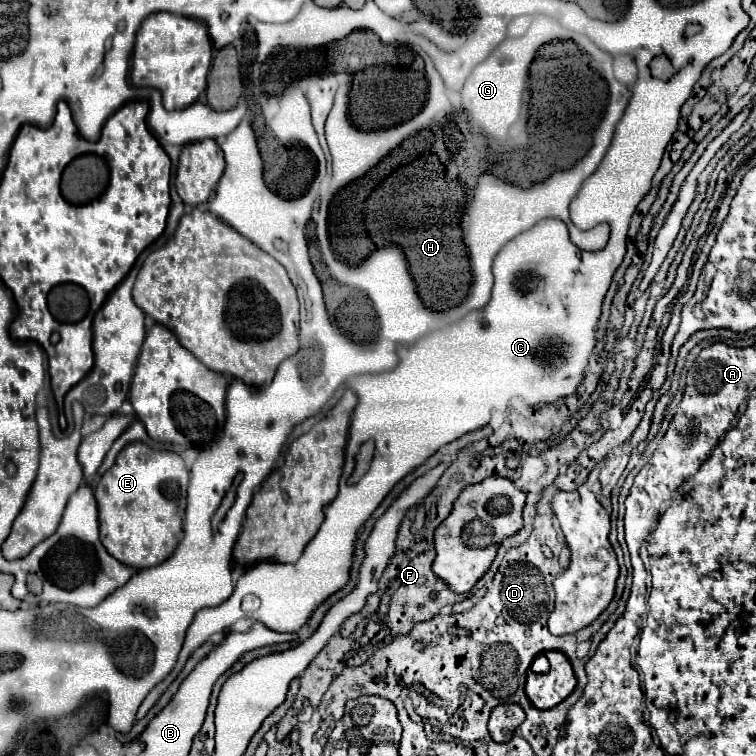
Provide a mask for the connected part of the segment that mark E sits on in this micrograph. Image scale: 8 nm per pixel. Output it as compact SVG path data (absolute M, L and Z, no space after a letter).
M144 442L124 446L114 466L94 488L98 502L100 540L106 550L134 568L152 568L164 562L178 544L186 508L186 488L190 474L176 452L154 450Z

